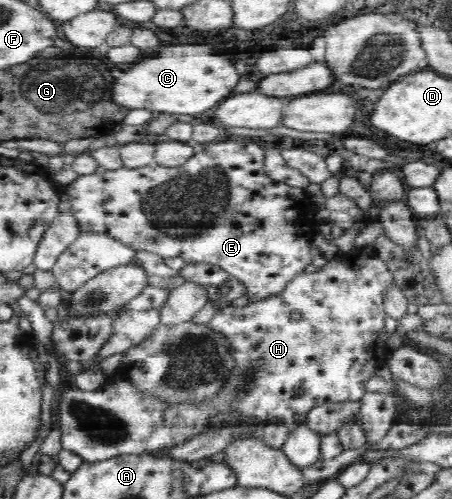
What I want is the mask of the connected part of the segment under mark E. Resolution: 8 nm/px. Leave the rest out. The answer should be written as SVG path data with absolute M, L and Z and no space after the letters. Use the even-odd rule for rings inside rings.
M226 140L226 142L214 142L214 144L208 144L206 150L198 152L194 158L190 158L186 164L178 166L178 168L166 168L164 166L144 166L142 168L129 169L126 167L118 168L118 170L105 170L104 173L92 172L90 174L82 174L76 178L72 183L68 184L63 191L68 194L68 201L71 204L71 214L78 222L81 233L102 233L109 235L110 237L126 244L134 251L146 251L157 254L164 258L182 258L184 262L191 262L199 264L214 265L214 267L222 268L222 271L229 273L232 278L238 279L246 288L248 299L252 303L256 303L266 299L273 295L280 295L286 288L288 282L294 279L297 275L304 273L307 268L311 266L314 259L313 248L311 247L311 239L313 236L313 230L305 224L305 219L302 216L306 216L302 210L309 210L308 204L302 204L302 202L308 202L305 189L292 187L285 182L274 182L272 178L268 178L262 170L262 164L264 164L264 148L260 148L258 144L254 142L246 142L246 144L240 144L240 142L234 142L234 140Z

